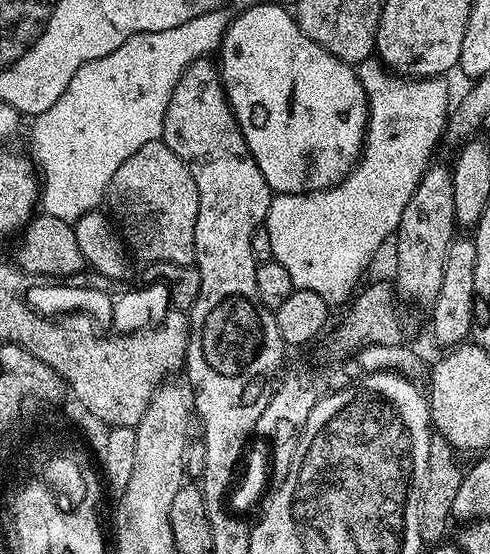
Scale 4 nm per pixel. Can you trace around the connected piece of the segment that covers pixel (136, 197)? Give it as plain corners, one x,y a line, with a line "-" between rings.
164,141
143,145
139,153
131,153
131,157
119,165
107,192
107,211
119,228
128,250
136,258
138,255
142,264
194,266
199,189
195,189
195,177
191,177
187,165
183,165
183,161
167,149

